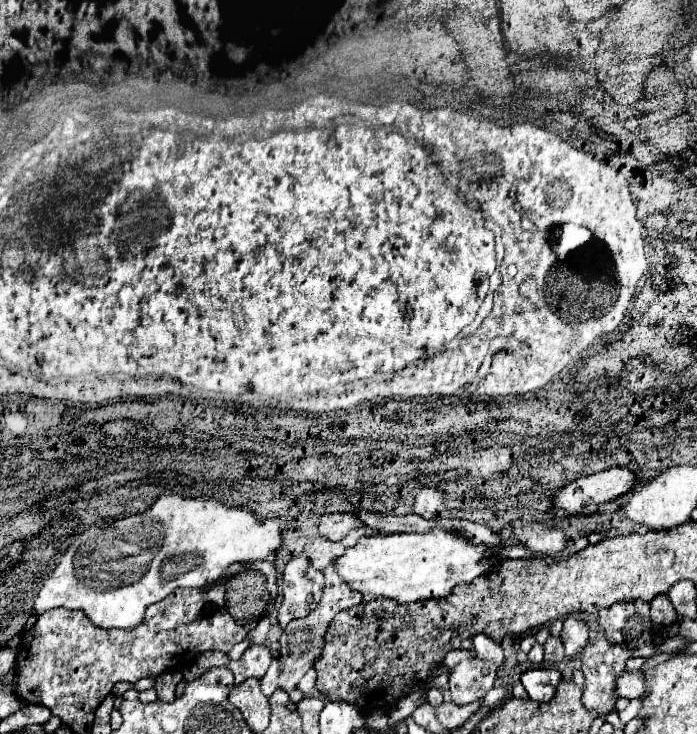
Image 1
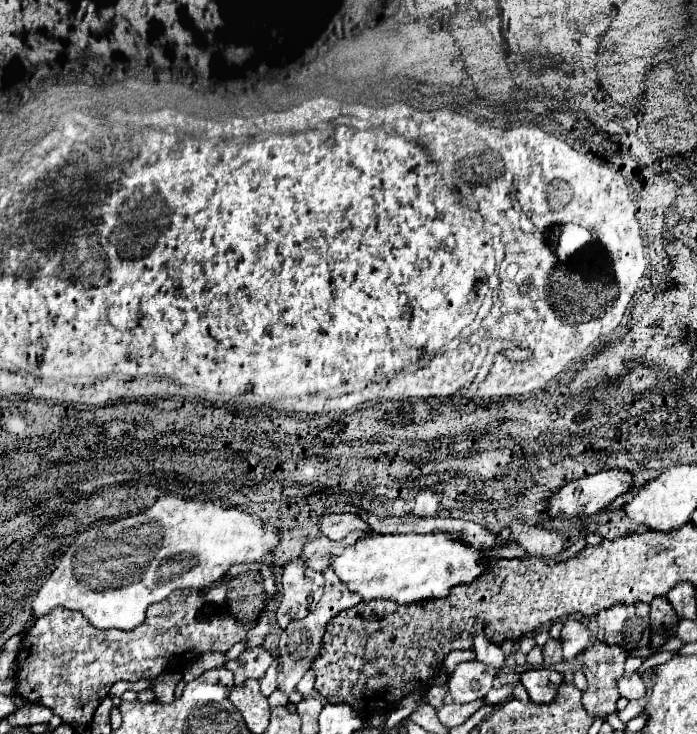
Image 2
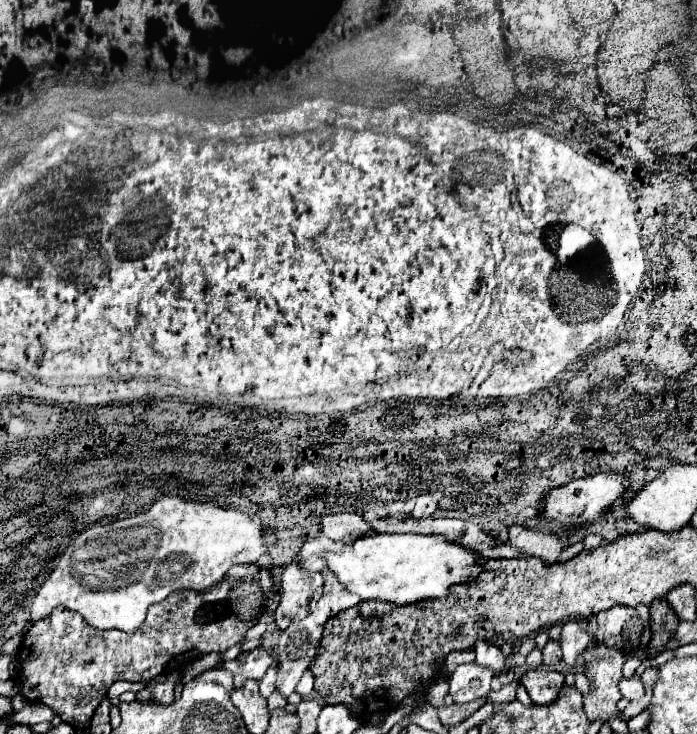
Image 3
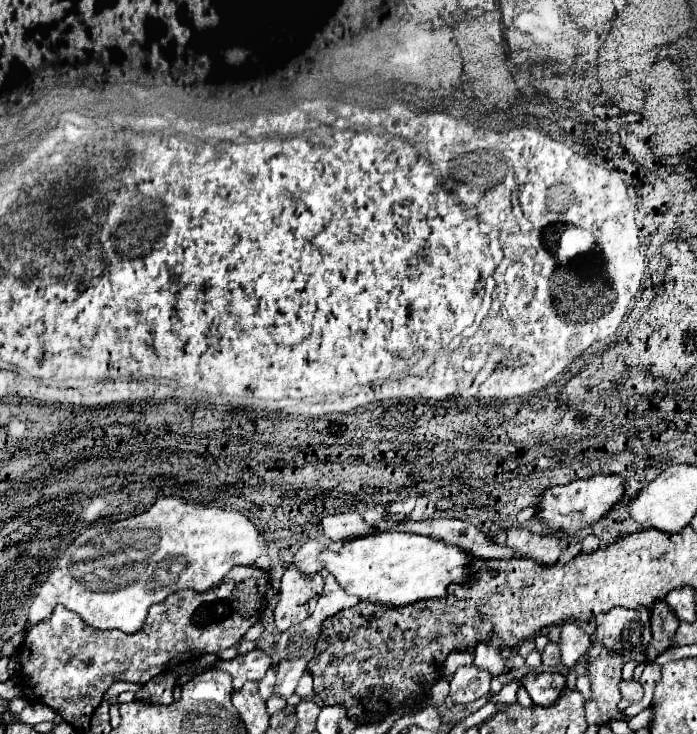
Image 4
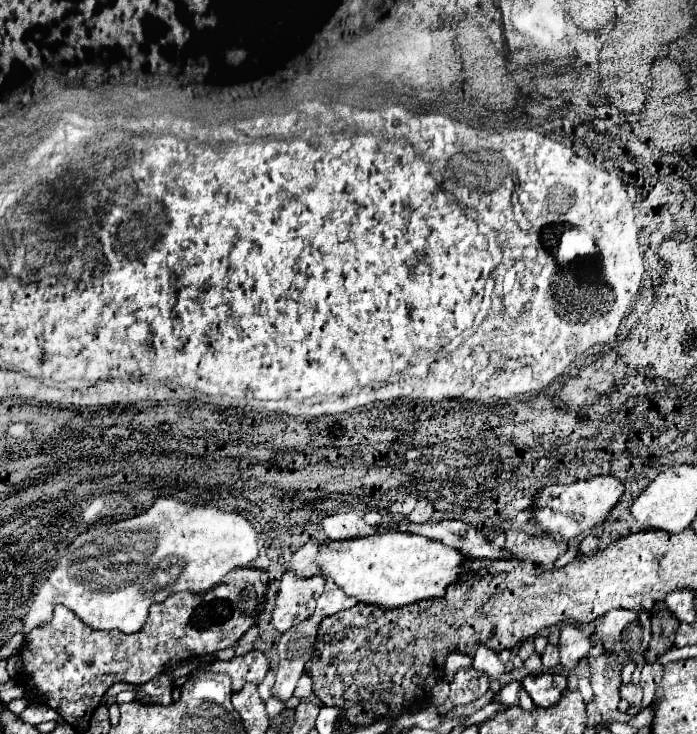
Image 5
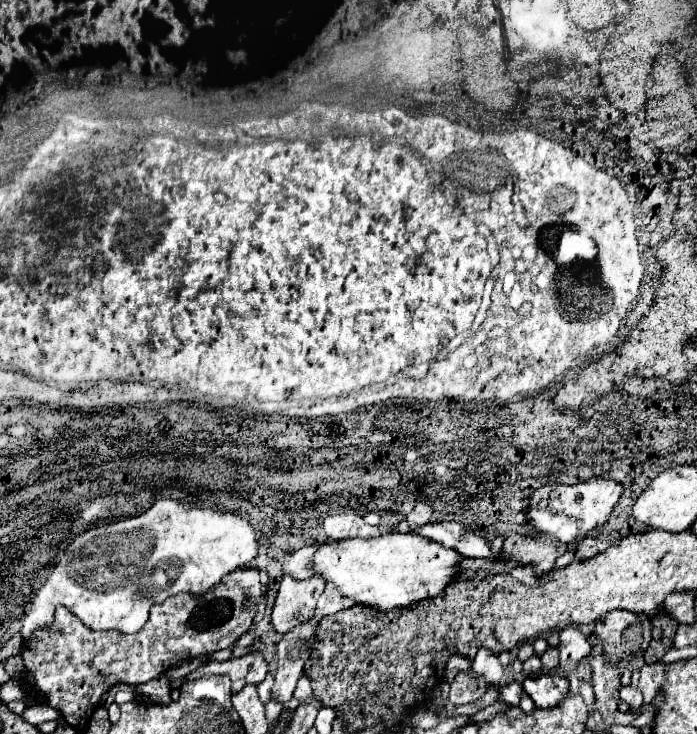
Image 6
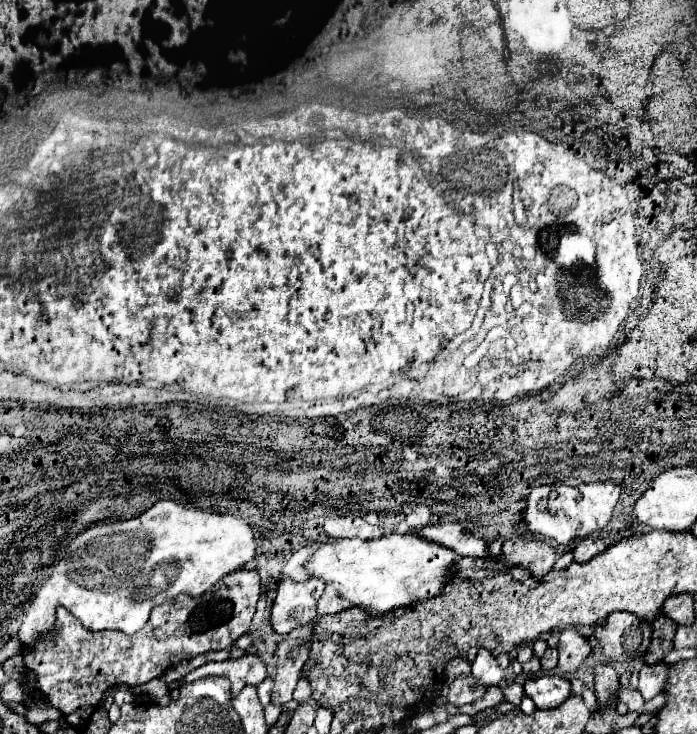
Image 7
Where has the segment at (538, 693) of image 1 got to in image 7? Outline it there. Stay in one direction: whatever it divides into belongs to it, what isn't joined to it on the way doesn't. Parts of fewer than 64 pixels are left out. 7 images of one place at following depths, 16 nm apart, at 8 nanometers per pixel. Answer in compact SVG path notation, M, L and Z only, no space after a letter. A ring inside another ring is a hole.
M542 676L536 680L526 680L524 690L526 696L534 700L538 710L558 708L572 694L570 682L562 676Z

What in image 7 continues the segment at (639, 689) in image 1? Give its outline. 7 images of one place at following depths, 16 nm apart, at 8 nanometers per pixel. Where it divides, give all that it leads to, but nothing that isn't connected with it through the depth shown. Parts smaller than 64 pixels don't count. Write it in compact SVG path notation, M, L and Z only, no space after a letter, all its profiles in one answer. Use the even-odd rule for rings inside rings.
M622 690L618 694L618 700L628 706L628 712L644 712L644 698L638 690Z

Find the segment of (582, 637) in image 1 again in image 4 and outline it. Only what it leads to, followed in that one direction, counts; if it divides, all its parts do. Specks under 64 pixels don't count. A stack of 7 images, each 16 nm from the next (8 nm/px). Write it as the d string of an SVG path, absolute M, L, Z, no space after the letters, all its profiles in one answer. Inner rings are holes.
M564 624L560 634L560 650L562 650L562 664L566 670L572 670L582 656L588 654L592 648L590 636L580 628L580 624Z

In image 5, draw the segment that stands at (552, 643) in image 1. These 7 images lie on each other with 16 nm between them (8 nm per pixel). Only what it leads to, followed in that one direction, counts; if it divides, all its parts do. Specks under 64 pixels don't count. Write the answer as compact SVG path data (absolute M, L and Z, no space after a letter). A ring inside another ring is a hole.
M546 646L546 650L544 650L544 654L542 654L542 666L546 668L546 670L550 670L550 668L556 668L558 666L558 662L560 662L560 656L558 656L558 648L556 646Z

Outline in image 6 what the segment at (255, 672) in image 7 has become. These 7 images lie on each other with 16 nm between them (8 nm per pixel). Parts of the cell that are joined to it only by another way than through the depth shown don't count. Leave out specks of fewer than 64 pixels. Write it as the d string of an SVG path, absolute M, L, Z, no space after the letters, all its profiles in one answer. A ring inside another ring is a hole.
M254 652L242 658L230 658L226 662L206 662L204 666L190 672L186 676L186 682L196 680L198 676L204 676L204 674L228 676L232 680L232 694L238 694L246 684L260 684L266 678L268 668L264 658L258 652Z

